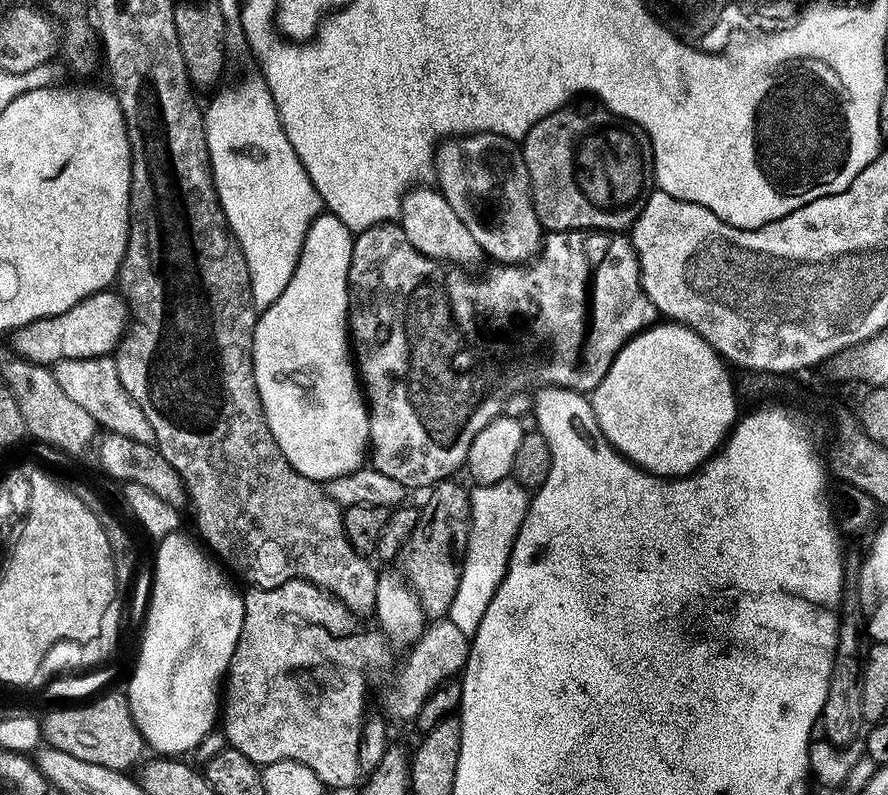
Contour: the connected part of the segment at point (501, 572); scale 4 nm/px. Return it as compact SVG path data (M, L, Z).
M507 478L493 485L477 483L474 488L474 556L476 552L476 609L477 617L486 614L490 598L498 590L508 569L512 547L522 522L528 517L529 489L519 480Z

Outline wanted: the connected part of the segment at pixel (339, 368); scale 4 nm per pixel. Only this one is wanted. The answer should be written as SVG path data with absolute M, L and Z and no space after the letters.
M321 214L316 221L306 230L304 245L298 258L298 266L278 302L263 309L259 313L256 329L254 330L254 382L258 386L258 394L262 398L262 410L266 414L266 422L270 426L270 434L274 434L274 442L286 454L290 466L306 478L317 482L329 482L328 480L339 481L341 477L348 476L352 472L361 469L366 460L366 453L369 451L368 443L368 405L365 393L362 391L361 381L358 379L358 369L354 363L353 353L350 351L350 333L348 331L348 271L350 270L350 254L352 253L352 241L354 234L345 226L339 218L331 214Z

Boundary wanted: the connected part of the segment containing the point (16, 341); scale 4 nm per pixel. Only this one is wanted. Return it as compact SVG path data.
M119 291L95 292L82 298L82 302L70 306L70 310L62 310L62 314L38 318L16 329L10 336L11 351L24 360L45 366L55 366L62 360L112 356L124 339L129 323L128 304Z

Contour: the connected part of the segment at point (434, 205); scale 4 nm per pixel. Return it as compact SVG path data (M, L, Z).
M413 186L404 196L398 217L400 229L410 238L410 246L422 254L435 260L442 260L453 266L472 266L482 260L478 242L474 242L474 234L466 230L462 218L454 214L450 202L435 187Z

